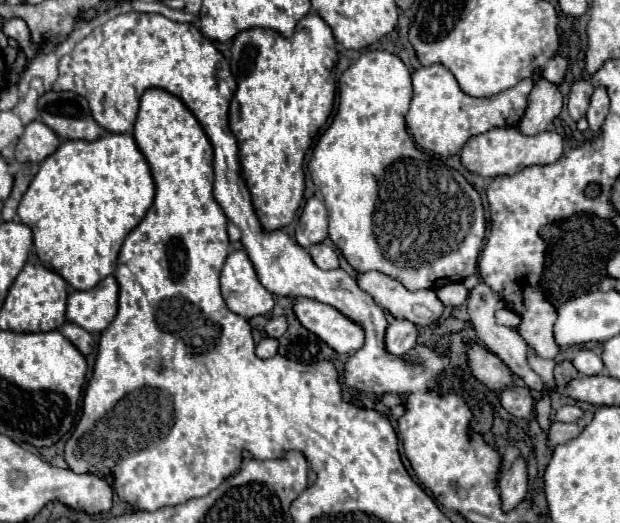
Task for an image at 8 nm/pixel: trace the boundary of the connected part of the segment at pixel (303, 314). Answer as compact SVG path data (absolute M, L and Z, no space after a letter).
M297 298L293 304L293 312L303 328L319 336L337 354L359 350L365 342L365 332L361 330L361 326L345 318L329 304L321 304L309 298Z

